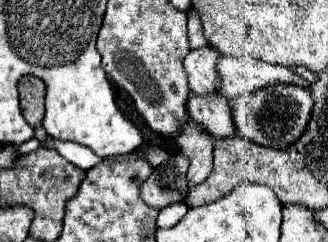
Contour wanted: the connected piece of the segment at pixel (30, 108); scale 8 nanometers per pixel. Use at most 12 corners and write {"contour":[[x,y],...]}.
{"contour":[[36,76],[18,80],[20,110],[32,128],[42,126],[46,86]]}

